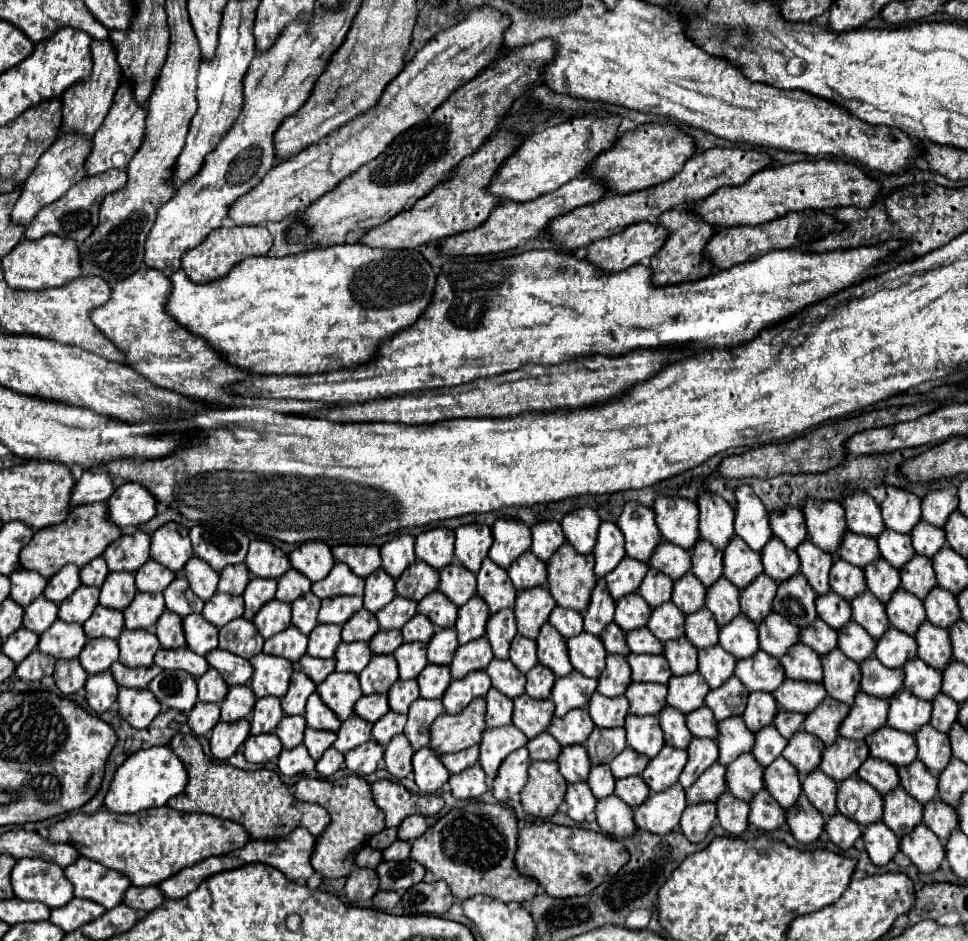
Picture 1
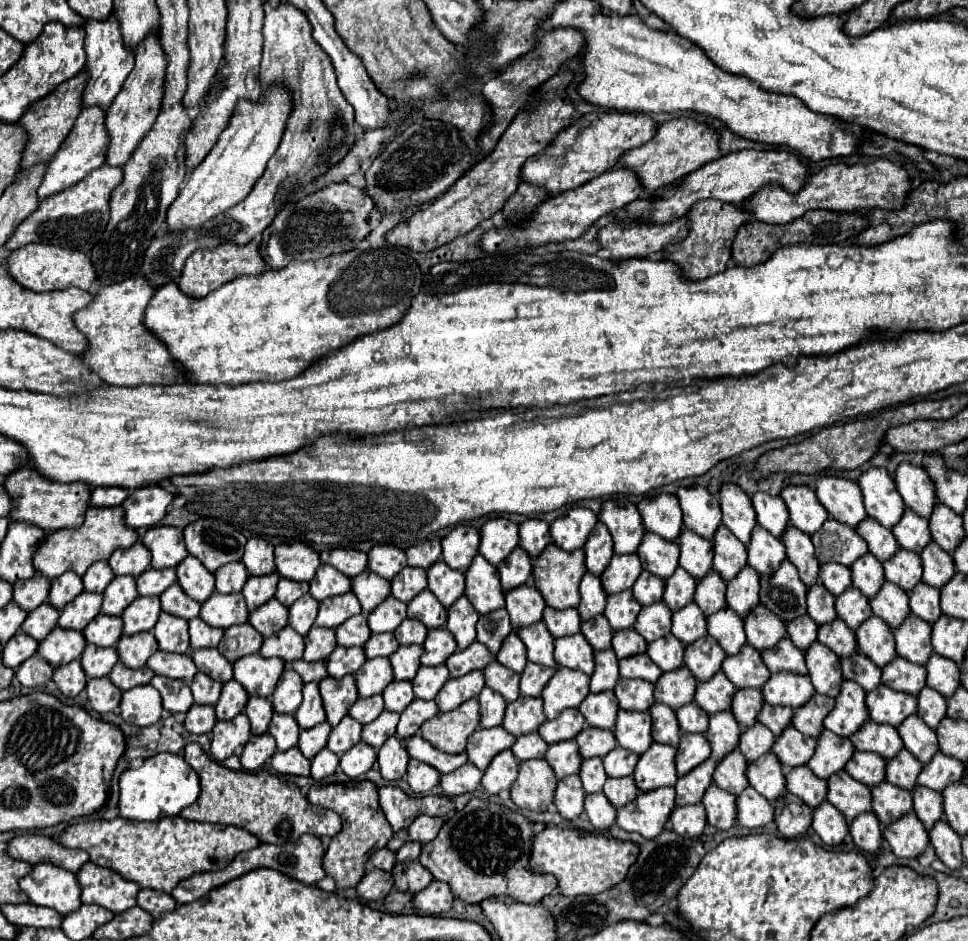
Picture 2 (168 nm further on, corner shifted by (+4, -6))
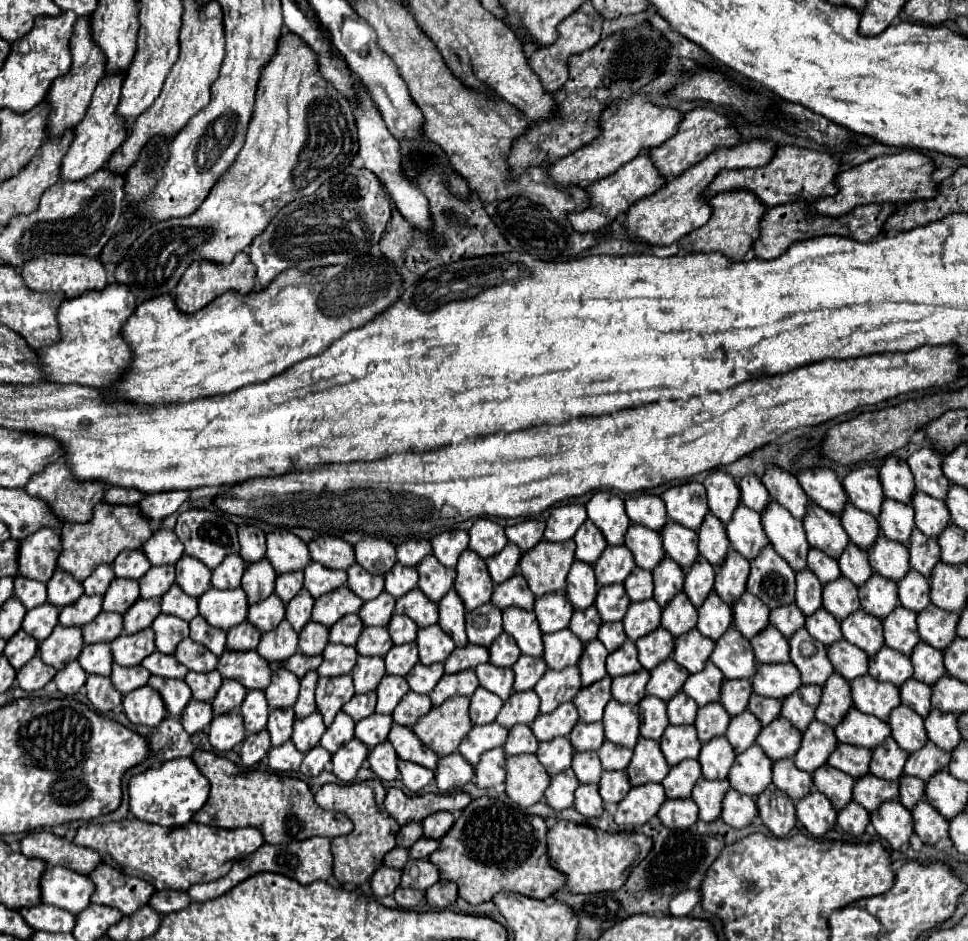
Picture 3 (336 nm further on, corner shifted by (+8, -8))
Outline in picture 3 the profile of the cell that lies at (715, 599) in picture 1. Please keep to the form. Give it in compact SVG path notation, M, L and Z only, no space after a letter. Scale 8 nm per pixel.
M699 557L695 565L685 573L685 587L683 591L691 599L695 607L701 607L705 603L705 597L713 591L715 583L715 569L709 561Z

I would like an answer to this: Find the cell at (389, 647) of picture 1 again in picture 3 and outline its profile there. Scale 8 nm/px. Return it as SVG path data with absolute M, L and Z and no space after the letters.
M365 627L355 647L359 655L383 657L393 647L393 641L389 637L387 627Z

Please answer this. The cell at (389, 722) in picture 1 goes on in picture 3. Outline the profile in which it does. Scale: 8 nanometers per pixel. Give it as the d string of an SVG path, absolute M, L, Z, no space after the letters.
M375 713L373 717L365 717L365 719L361 719L357 723L355 737L359 741L363 741L369 749L373 749L381 741L387 741L391 725L393 725L393 717L391 715L379 715L379 713Z

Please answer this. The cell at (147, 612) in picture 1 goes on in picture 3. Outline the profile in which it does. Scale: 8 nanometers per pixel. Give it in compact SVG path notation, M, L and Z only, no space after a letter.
M153 597L153 599L139 599L133 603L133 607L129 607L129 611L123 615L123 629L127 635L139 633L147 627L151 627L151 623L155 621L155 617L161 613L161 599Z

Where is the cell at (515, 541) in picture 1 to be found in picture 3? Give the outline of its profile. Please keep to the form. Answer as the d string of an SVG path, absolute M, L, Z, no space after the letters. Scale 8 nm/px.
M477 519L469 531L469 537L469 549L483 559L497 555L509 543L505 537L505 529L491 519Z

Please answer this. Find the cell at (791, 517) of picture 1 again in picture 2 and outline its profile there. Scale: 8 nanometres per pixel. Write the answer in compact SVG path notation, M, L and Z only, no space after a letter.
M759 491L751 497L751 501L753 501L753 509L757 513L757 523L761 527L765 527L769 533L773 533L775 537L781 537L781 533L785 531L787 521L789 521L789 511L787 511L783 499Z

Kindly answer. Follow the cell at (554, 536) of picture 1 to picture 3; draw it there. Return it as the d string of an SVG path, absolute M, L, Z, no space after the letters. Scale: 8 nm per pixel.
M527 519L527 521L521 521L521 523L505 529L507 539L511 543L515 543L523 553L527 549L533 549L543 539L543 531L545 531L545 523L535 521L535 519Z

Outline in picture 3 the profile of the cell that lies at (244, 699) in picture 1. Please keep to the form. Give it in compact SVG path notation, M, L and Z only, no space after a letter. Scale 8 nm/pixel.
M225 679L213 701L213 715L223 715L223 713L229 713L231 709L239 709L245 695L247 695L247 689L241 683Z

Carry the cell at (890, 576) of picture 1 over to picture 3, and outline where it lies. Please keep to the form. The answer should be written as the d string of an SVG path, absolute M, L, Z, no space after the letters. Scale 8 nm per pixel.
M849 543L849 547L839 557L839 567L841 567L843 577L853 581L857 587L865 585L865 581L869 581L869 577L873 575L873 571L869 569L867 553L853 543Z

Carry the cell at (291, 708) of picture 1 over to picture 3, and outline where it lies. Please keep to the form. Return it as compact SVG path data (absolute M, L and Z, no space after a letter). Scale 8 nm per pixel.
M279 669L271 677L271 685L265 689L265 697L271 709L293 707L299 693L299 679L287 669Z

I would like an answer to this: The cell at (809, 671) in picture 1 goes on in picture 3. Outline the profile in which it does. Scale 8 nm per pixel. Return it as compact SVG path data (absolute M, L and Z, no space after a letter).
M769 625L769 629L765 629L763 633L759 633L757 637L751 639L753 651L755 651L755 659L757 663L791 663L789 657L789 643L785 637L781 637L781 633Z

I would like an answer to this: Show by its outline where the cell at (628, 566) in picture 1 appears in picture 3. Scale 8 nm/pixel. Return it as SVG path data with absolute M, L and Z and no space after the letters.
M625 545L607 547L599 557L599 561L595 563L595 577L601 587L615 585L615 583L623 583L633 569L635 569L635 561Z

